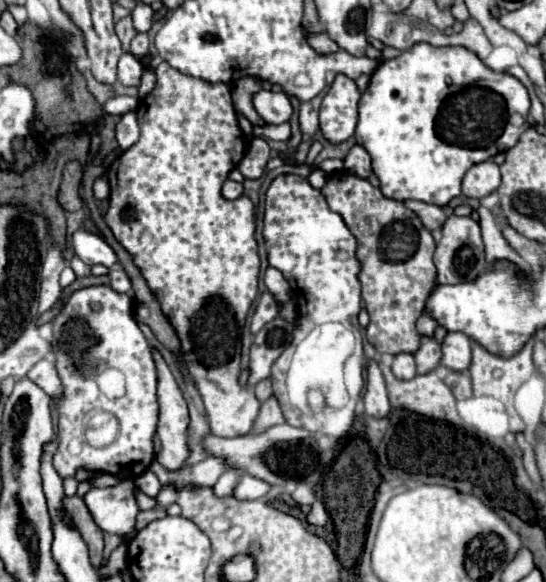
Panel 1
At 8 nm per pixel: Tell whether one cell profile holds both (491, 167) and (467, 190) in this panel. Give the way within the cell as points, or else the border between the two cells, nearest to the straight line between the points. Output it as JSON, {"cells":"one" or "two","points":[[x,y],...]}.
{"cells":"one","points":[[476,184]]}

